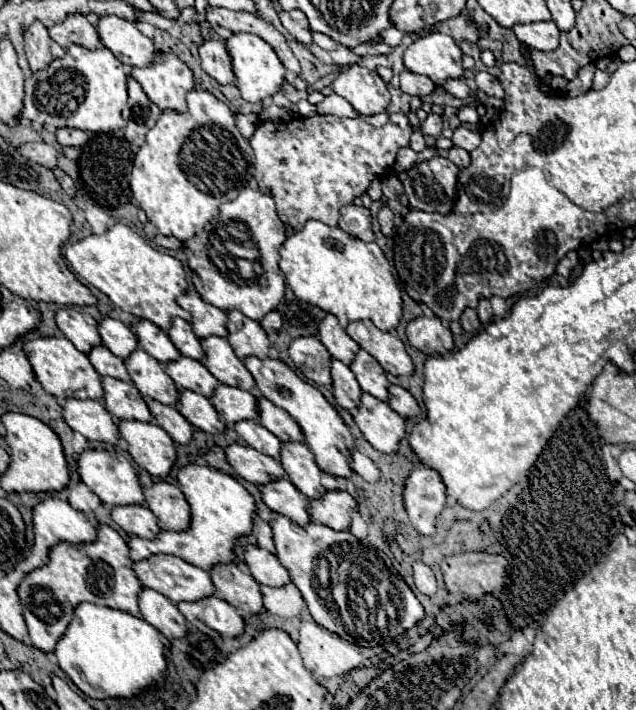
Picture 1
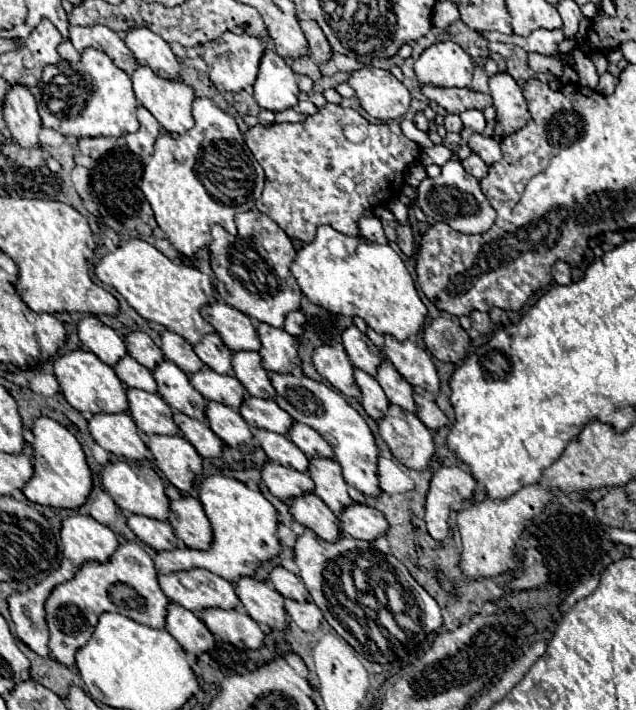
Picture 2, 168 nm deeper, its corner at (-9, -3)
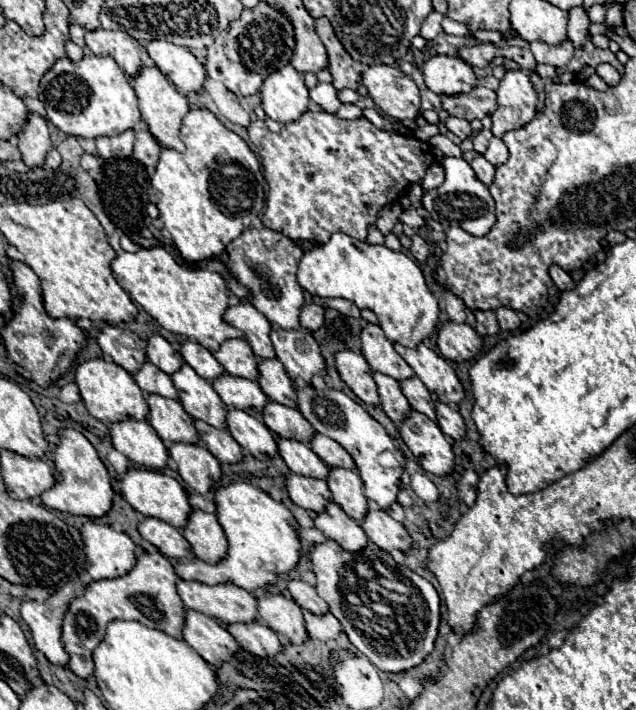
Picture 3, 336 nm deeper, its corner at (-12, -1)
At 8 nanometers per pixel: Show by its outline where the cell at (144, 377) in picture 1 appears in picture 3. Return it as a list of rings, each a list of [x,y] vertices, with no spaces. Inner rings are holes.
[[[184,364],[180,370],[176,370],[172,376],[174,388],[178,390],[178,400],[182,408],[198,420],[204,420],[210,426],[224,428],[224,416],[226,406],[216,396],[212,384],[204,378],[200,378],[188,364]]]

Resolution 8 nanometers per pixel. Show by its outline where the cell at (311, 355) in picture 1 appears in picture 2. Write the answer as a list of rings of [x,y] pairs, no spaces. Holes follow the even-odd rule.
[[[321,346],[313,354],[313,364],[317,372],[331,382],[333,388],[337,388],[345,396],[359,398],[361,390],[353,378],[353,364],[343,348],[333,346]]]

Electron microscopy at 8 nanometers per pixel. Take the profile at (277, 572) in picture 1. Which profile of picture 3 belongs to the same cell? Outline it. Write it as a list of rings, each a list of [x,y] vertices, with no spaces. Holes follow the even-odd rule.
[[[294,578],[294,580],[288,582],[288,592],[296,600],[298,606],[310,610],[312,614],[324,614],[324,612],[328,612],[328,604],[316,594],[314,586]]]

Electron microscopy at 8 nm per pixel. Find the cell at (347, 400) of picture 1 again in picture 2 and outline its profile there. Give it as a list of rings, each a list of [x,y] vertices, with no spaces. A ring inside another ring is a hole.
[[[355,370],[355,380],[357,380],[359,388],[361,388],[361,404],[363,404],[365,412],[373,420],[381,420],[387,414],[389,404],[391,404],[387,400],[387,396],[385,396],[383,388],[379,386],[379,382],[373,376],[369,376],[363,370]]]

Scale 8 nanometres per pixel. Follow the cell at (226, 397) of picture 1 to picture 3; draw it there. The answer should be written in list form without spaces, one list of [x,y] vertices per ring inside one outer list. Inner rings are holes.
[[[268,402],[262,410],[262,422],[278,436],[292,438],[308,444],[314,436],[314,428],[300,416],[296,408],[288,408],[278,402]]]

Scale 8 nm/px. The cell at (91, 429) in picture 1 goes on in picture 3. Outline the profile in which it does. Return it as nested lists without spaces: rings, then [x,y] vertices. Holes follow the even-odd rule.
[[[124,420],[110,424],[112,446],[128,460],[160,470],[166,466],[168,448],[156,436],[156,430],[146,420]]]

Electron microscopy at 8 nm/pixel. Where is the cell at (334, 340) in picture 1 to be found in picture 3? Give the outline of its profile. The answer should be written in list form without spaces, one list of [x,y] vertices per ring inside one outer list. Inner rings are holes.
[[[368,324],[360,332],[360,342],[362,342],[362,354],[374,372],[382,372],[396,380],[414,376],[412,368],[398,356],[398,352],[394,350],[392,342],[384,336],[380,326]]]

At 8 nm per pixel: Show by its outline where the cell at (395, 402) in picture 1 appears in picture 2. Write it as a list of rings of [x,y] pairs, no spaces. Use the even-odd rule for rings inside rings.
[[[415,394],[413,398],[417,402],[417,416],[429,430],[437,430],[449,424],[447,416],[439,410],[439,406],[433,400],[427,400],[425,396],[419,396],[419,394]]]

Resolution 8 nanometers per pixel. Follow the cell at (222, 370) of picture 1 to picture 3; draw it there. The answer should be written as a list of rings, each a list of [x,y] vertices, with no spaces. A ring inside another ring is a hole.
[[[276,358],[258,360],[258,384],[270,400],[296,408],[294,382],[288,378],[284,366]]]

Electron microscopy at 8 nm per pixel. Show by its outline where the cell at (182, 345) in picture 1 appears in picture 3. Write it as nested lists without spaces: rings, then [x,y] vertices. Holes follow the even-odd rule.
[[[240,338],[226,340],[214,352],[214,358],[222,364],[222,368],[228,374],[248,378],[248,380],[256,380],[256,362],[258,362],[258,358],[254,356],[254,352],[250,350],[246,340],[240,340]]]

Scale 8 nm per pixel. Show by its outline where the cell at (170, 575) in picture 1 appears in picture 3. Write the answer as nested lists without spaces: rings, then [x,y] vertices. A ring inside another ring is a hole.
[[[178,580],[176,588],[186,608],[212,616],[222,624],[256,620],[256,598],[230,582],[208,586],[202,582]]]

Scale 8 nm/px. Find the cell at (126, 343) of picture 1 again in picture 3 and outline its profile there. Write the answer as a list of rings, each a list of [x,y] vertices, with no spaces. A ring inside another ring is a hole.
[[[154,334],[148,338],[146,358],[166,374],[174,374],[182,366],[180,352],[174,350],[172,344],[168,340],[164,340],[160,334]]]

